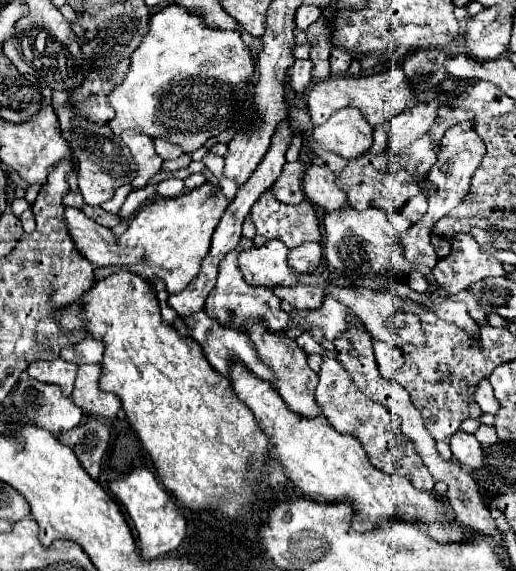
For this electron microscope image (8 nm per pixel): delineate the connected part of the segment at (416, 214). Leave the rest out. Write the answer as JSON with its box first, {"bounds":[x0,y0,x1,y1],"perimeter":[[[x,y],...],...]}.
{"bounds":[405,193,427,223],"perimeter":[[[421,193],[405,203],[405,219],[409,219],[411,223],[421,221],[423,215],[425,215],[425,211],[427,211],[427,199]]]}

